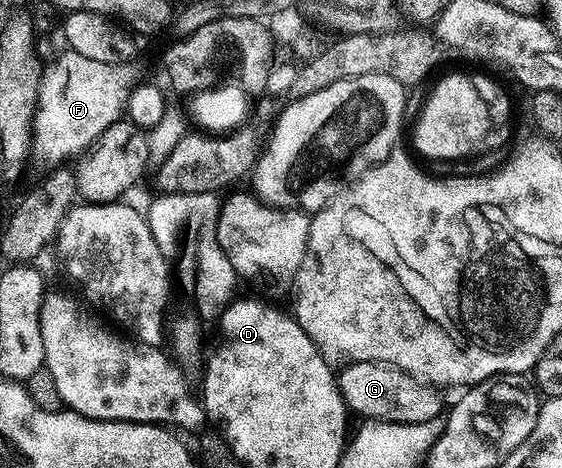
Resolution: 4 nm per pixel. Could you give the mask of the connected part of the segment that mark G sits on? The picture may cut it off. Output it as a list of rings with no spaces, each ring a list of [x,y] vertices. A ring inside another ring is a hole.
[[[353,361],[350,365],[342,366],[337,373],[337,384],[348,410],[352,414],[360,413],[363,419],[417,423],[423,427],[427,422],[436,420],[445,409],[432,386],[410,377],[405,371],[394,369],[392,365],[382,365],[376,361]]]

